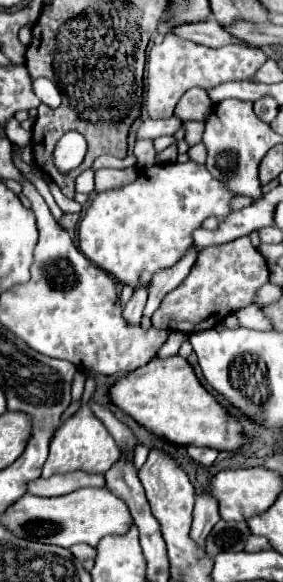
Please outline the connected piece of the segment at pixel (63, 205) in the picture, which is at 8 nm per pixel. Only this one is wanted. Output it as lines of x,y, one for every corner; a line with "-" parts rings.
55,183
49,184
50,191
64,213
80,213
82,210
81,204
77,203
73,199
68,199
60,191
60,188

